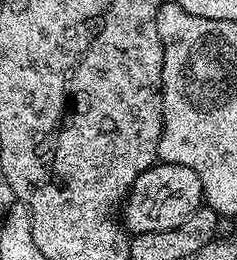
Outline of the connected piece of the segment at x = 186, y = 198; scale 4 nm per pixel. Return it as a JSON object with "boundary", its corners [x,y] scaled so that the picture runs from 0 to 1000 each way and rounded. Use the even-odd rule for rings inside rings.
{"boundary":[[[667,619],[624,638],[561,696],[502,823],[532,888],[561,900],[705,892],[747,885],[755,862],[806,846],[806,831],[823,831],[823,815],[848,804],[861,777],[857,692],[840,692],[840,662],[806,662],[806,646],[772,646],[772,631]]]}

